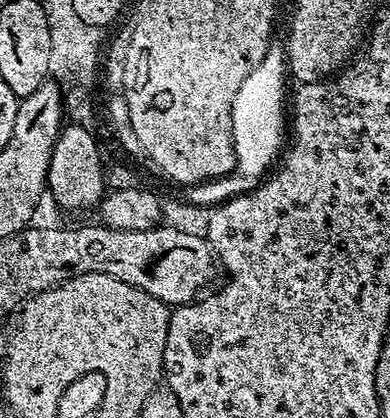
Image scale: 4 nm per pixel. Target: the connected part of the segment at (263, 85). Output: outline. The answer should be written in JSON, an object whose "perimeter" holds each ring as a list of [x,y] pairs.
{"perimeter":[[[278,39],[271,40],[262,61],[255,66],[250,75],[242,81],[238,94],[231,106],[232,140],[234,141],[236,170],[235,176],[249,183],[261,180],[277,157],[282,139],[286,137],[286,81],[287,48]]]}

